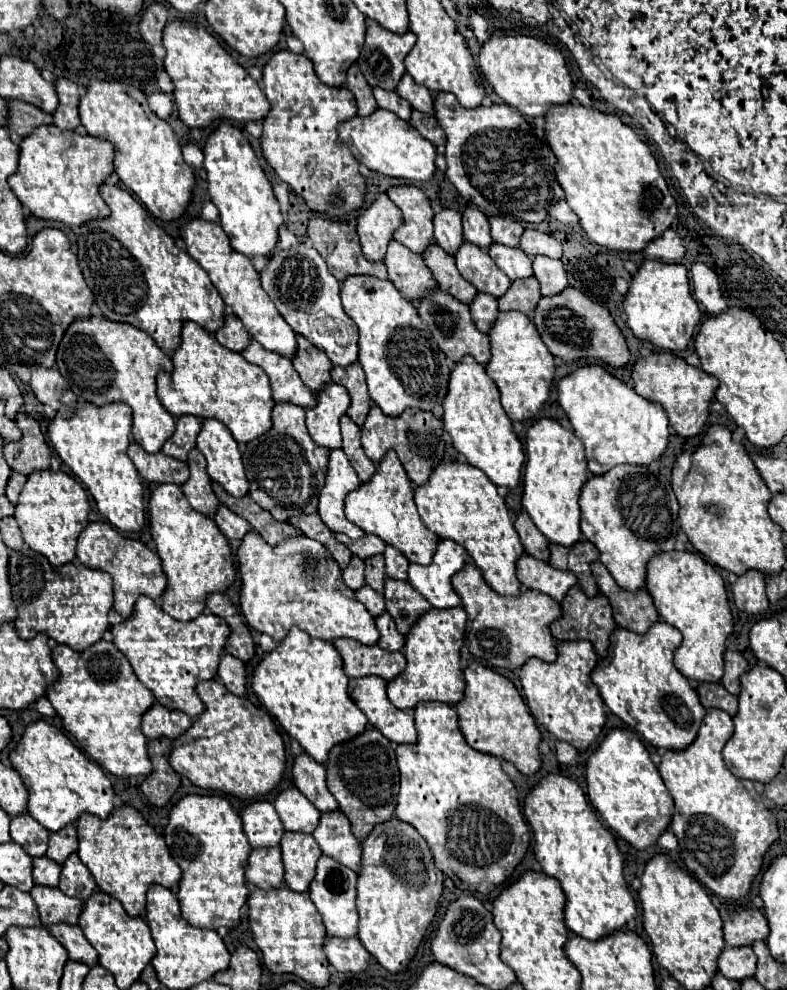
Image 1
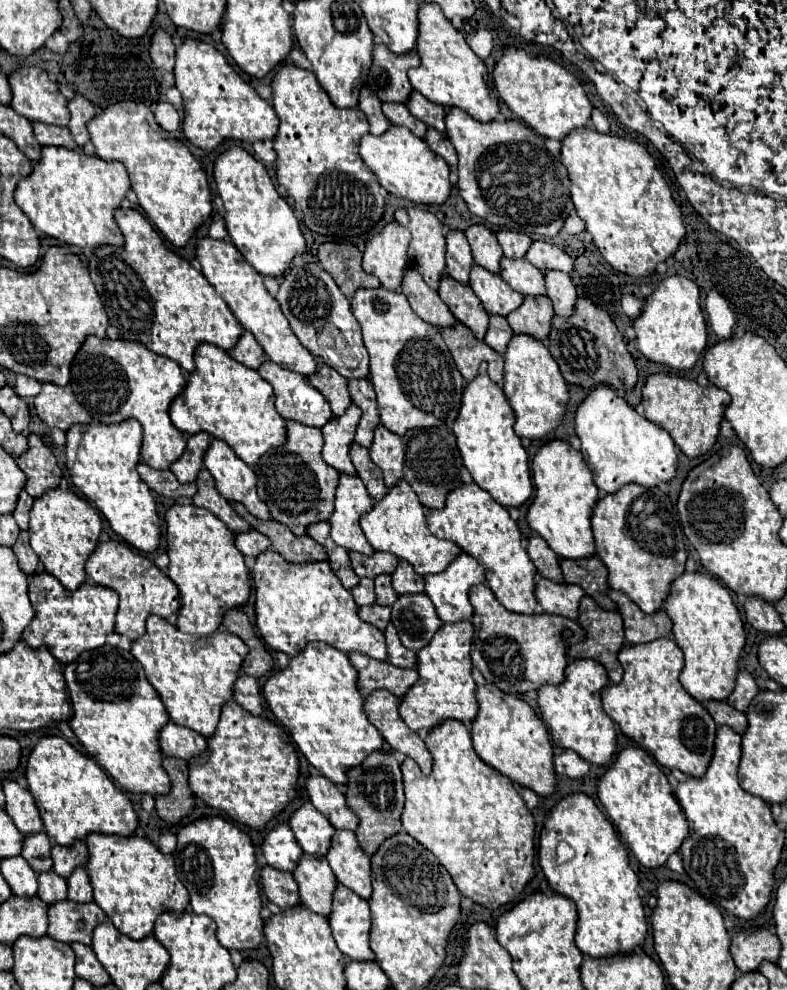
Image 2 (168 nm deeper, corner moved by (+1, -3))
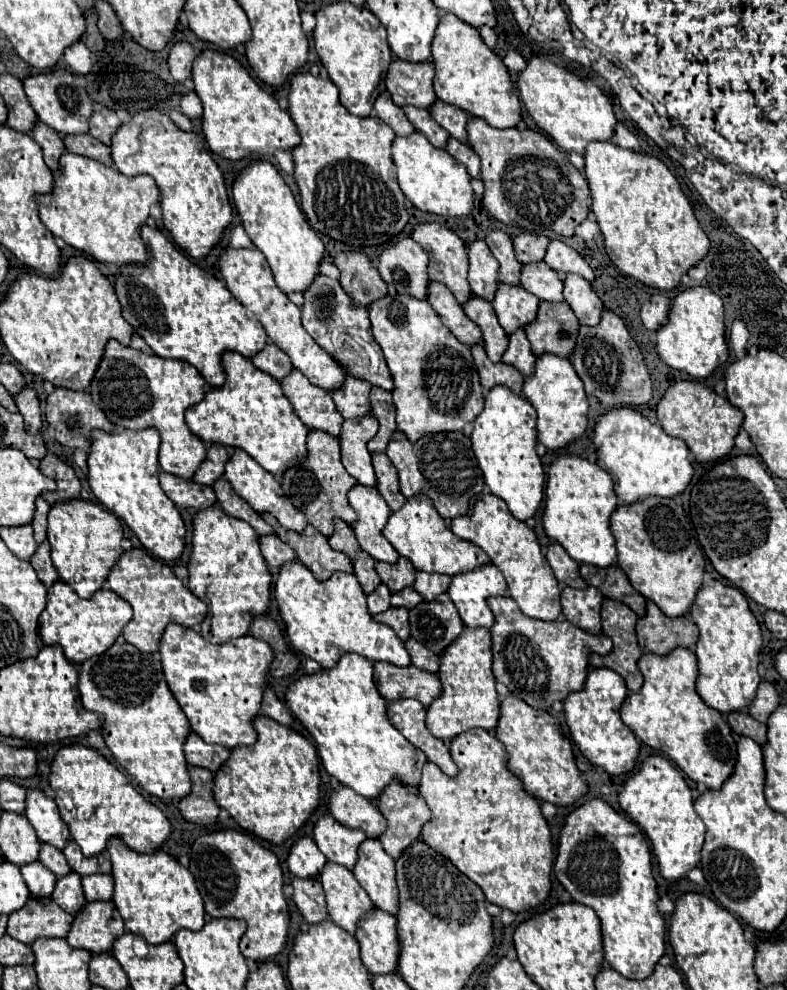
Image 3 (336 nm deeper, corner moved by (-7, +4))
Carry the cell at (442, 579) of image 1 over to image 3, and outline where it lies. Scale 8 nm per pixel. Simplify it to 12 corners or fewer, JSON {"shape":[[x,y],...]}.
{"shape":[[495,564],[457,574],[449,596],[469,628],[489,630],[487,598],[505,594]]}

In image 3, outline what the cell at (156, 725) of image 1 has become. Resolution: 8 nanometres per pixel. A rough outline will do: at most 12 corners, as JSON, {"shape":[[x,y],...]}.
{"shape":[[195,732],[185,742],[191,766],[217,772],[229,748],[203,742]]}

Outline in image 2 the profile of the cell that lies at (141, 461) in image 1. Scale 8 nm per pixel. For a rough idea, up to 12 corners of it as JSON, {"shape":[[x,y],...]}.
{"shape":[[137,463],[139,477],[159,495],[193,497],[195,483],[179,483],[169,469]]}

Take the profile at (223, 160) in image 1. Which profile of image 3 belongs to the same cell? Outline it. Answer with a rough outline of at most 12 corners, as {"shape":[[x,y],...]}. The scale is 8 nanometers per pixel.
{"shape":[[275,166],[233,184],[245,232],[285,294],[307,292],[325,246]]}

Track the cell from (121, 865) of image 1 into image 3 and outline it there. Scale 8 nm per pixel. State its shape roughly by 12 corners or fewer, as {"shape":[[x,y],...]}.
{"shape":[[107,850],[113,902],[149,944],[201,930],[203,900],[169,854]]}

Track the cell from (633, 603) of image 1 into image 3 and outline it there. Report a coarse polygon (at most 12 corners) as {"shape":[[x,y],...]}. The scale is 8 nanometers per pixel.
{"shape":[[653,602],[637,622],[645,652],[667,656],[695,648],[699,630],[667,618]]}

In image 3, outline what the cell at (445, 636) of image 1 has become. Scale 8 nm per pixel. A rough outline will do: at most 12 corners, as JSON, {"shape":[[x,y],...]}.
{"shape":[[465,628],[441,656],[427,728],[495,732],[491,632]]}

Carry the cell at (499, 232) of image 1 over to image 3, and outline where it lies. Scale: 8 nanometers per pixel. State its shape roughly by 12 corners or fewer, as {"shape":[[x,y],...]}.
{"shape":[[523,232],[513,240],[521,264],[541,262],[549,238]]}

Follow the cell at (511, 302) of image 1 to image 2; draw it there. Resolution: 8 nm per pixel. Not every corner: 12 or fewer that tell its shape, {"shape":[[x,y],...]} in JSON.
{"shape":[[543,295],[525,297],[507,315],[515,333],[543,339],[555,315]]}

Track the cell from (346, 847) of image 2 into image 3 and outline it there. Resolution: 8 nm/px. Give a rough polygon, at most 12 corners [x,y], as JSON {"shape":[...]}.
{"shape":[[379,840],[359,846],[353,874],[379,910],[397,916],[395,860]]}

